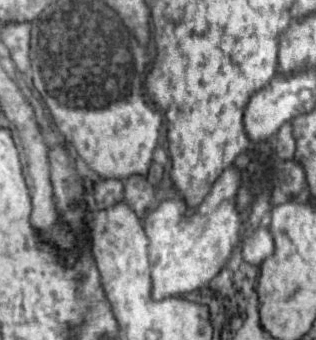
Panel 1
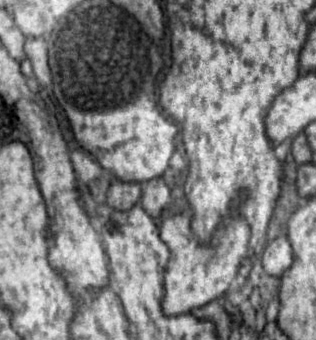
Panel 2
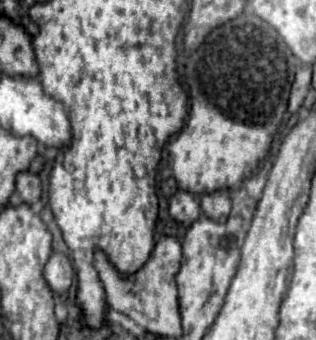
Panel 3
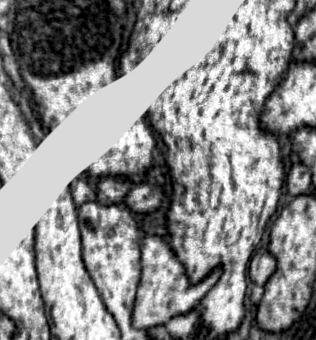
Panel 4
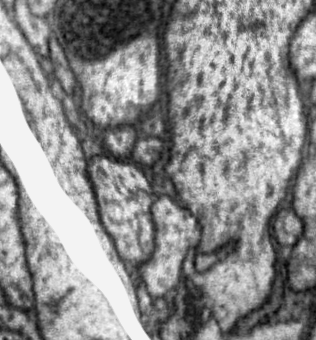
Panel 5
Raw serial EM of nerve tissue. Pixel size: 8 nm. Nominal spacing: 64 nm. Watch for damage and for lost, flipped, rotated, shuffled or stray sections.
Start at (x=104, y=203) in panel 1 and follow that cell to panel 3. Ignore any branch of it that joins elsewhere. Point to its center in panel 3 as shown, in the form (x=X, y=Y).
(x=216, y=206)

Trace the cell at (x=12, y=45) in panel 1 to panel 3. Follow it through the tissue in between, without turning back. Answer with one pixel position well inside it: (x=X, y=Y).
(x=300, y=87)

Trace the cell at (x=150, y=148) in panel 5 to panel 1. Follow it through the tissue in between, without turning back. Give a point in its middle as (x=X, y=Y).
(x=139, y=192)

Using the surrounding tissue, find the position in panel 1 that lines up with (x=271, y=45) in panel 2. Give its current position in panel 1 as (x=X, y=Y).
(x=253, y=36)

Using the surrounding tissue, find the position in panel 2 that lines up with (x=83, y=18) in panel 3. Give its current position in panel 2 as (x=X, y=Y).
(x=260, y=2)

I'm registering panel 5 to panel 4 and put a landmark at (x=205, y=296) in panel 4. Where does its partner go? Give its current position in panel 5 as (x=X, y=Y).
(x=225, y=257)

